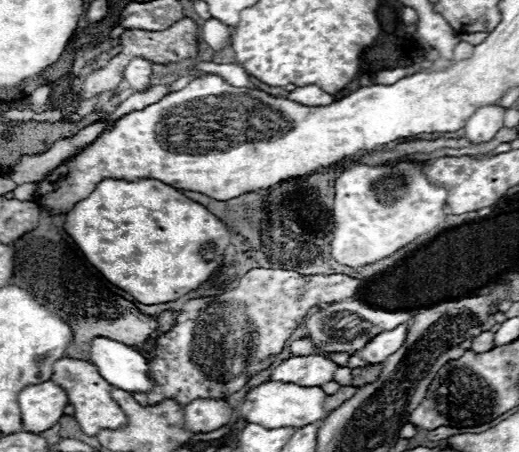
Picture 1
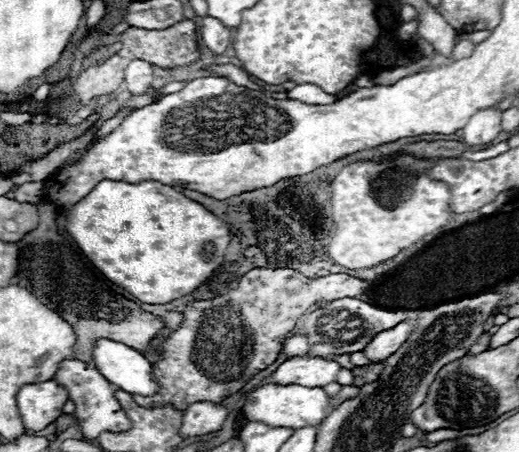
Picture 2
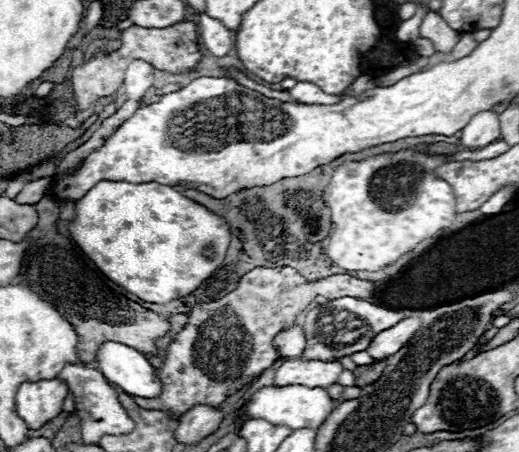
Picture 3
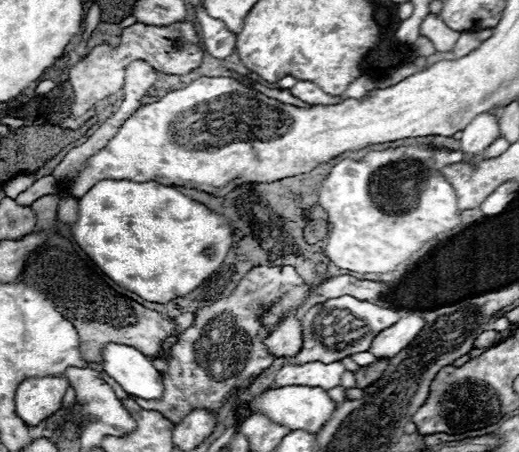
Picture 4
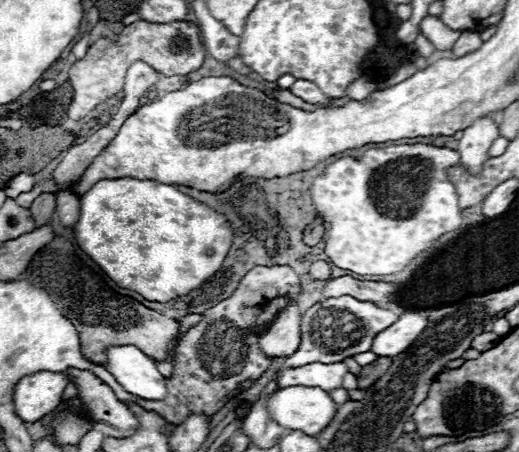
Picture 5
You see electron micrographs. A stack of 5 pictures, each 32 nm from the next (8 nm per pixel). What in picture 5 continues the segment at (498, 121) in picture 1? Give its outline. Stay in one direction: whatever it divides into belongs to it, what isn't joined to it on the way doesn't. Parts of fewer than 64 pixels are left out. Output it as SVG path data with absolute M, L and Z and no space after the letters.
M482 116L474 120L472 126L464 128L464 136L460 138L460 164L464 164L470 172L480 172L480 164L488 160L486 152L498 136L498 126L492 118Z

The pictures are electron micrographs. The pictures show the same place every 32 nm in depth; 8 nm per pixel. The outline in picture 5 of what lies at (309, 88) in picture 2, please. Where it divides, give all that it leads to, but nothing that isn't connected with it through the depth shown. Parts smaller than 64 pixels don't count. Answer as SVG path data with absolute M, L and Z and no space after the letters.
M296 80L290 92L310 104L328 104L328 96L322 94L322 90L314 82L308 82L308 80Z

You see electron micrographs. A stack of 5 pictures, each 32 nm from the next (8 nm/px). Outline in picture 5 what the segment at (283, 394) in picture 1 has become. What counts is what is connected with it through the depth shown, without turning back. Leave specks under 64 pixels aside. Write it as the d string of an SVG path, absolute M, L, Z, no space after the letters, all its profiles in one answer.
M288 386L270 394L266 410L282 428L302 430L316 436L328 426L338 404L322 388Z

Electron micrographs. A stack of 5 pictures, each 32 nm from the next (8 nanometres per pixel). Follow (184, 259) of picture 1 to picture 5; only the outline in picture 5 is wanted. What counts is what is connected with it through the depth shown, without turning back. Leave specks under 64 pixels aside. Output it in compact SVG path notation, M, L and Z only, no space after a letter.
M100 180L80 198L80 218L74 224L78 246L116 282L120 288L138 292L150 302L168 302L198 288L206 278L220 270L230 246L232 228L226 216L208 208L202 202L176 190L176 186L156 180Z

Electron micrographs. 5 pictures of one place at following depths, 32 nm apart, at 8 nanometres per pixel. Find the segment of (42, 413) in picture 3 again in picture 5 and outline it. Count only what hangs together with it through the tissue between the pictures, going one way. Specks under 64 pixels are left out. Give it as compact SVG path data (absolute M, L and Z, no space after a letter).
M40 372L36 376L26 376L14 388L14 408L24 422L38 422L42 416L54 412L60 402L68 378L64 374Z

